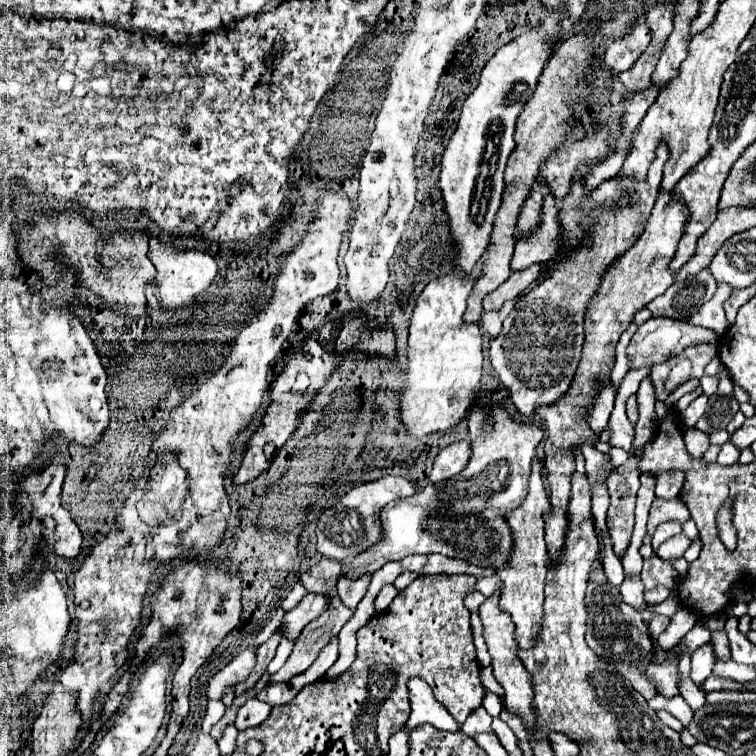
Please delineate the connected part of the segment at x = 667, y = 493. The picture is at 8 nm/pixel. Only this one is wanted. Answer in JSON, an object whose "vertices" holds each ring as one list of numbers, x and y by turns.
{"vertices":[[662,473,656,483,656,497,670,501,670,499,678,497,680,485,682,485,680,473]]}

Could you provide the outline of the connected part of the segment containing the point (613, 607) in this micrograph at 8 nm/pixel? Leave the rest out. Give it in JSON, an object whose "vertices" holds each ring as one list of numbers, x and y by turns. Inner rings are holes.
{"vertices":[[598,569,596,573,590,573,588,579,588,591,586,591,586,605,588,605,588,633,586,633,586,641,588,647,592,651,596,651,602,659,610,661,616,671,630,681,630,685,646,699,650,701,652,697,658,695,656,685,648,679,646,675,646,667,656,663,656,655,654,655,654,645,648,633,646,623,642,621,642,615,632,609,630,605,626,605,622,601,622,595,618,591,618,587,614,587,602,569],[610,645,612,651,610,651]]}

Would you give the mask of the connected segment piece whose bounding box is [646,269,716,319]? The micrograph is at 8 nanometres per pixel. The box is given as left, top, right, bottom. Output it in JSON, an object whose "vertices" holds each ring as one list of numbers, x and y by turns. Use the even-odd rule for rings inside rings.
{"vertices":[[702,269,696,277,686,277,684,281,676,281,664,295,652,299,646,309,652,313,652,317,672,317,672,319,690,319,696,309,708,301,716,291,716,281,708,269]]}

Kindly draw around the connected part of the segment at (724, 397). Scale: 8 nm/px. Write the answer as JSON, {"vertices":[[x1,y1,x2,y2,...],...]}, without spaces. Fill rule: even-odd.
{"vertices":[[722,369,718,373,720,383,714,395,710,395,708,399,708,407,706,413,698,419,698,429,704,433,712,433,716,429,726,429,726,425,730,423,730,419,736,415,738,411,738,401,734,399,734,389,732,389,732,379,728,377,728,371]]}

